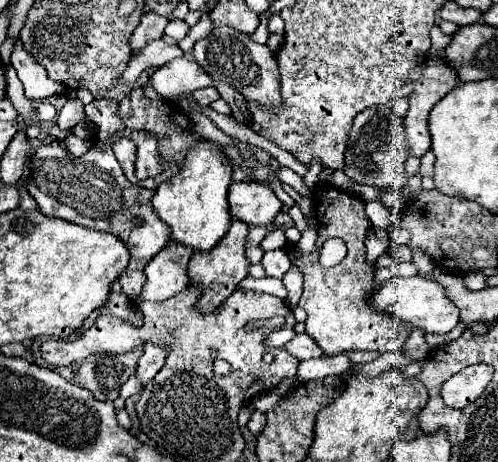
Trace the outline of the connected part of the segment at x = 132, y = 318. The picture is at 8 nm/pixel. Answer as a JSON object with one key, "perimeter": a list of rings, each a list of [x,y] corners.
{"perimeter":[[[111,293],[109,301],[93,313],[111,313],[111,315],[121,317],[123,321],[127,321],[129,325],[135,325],[135,327],[141,327],[141,321],[143,321],[139,307],[131,299],[123,297],[123,293]]]}

